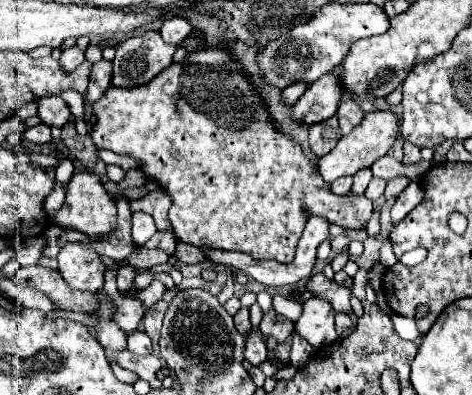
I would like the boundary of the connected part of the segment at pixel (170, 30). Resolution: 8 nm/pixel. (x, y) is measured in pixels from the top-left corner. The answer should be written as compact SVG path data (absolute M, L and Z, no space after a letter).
M175 16L175 18L165 20L159 32L161 32L161 38L163 38L165 42L177 46L177 44L181 44L181 42L185 40L185 36L187 36L191 30L193 30L193 26L191 26L185 18Z

